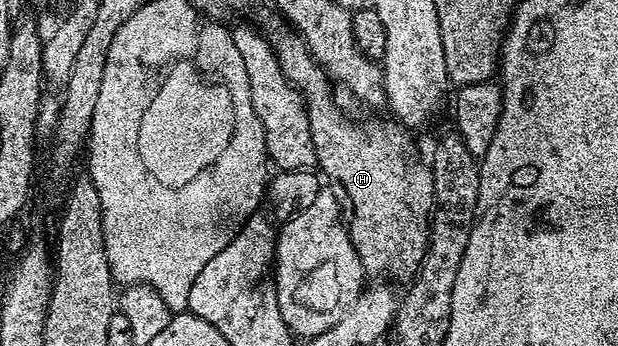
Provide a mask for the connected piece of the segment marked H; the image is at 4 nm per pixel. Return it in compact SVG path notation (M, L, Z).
M293 29L270 32L271 46L285 73L285 77L303 95L303 104L307 106L309 133L313 133L313 149L318 170L325 176L326 186L331 188L333 197L337 197L339 212L347 224L347 236L361 257L361 265L368 276L403 275L414 276L419 262L427 248L427 233L431 221L431 212L435 209L435 190L431 168L426 162L418 163L411 152L411 139L398 122L391 123L354 123L331 96L332 80L327 78L322 65L309 53L302 37Z

